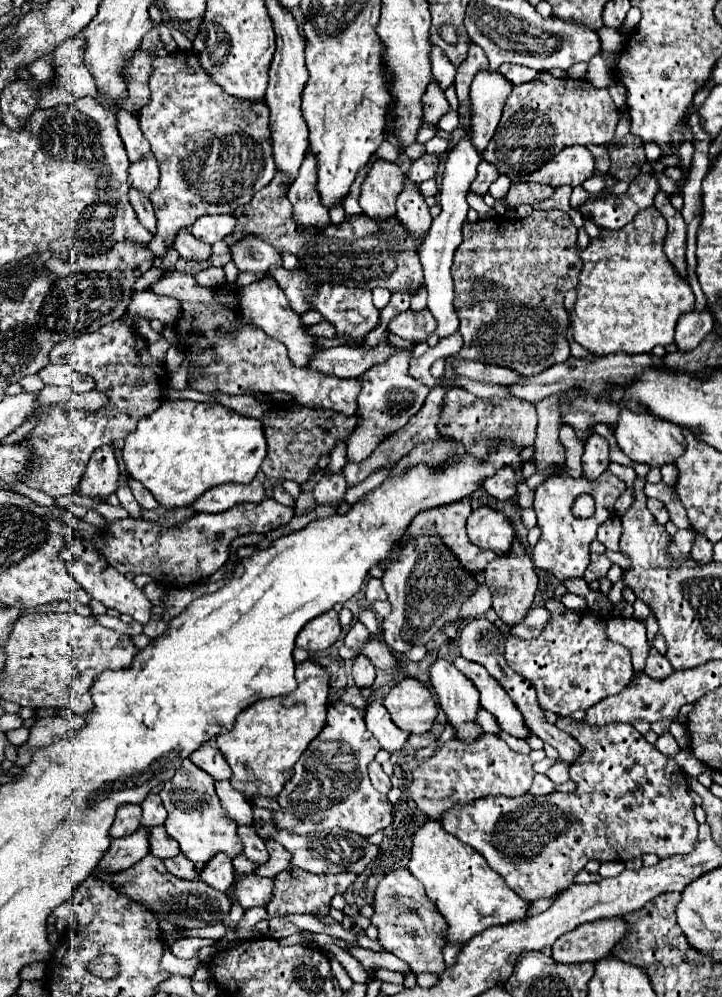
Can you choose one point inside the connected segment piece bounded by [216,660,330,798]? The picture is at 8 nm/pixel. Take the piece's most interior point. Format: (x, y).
(267, 739)

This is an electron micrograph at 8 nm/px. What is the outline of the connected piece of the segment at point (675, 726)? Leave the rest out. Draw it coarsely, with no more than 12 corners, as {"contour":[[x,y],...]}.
{"contour":[[672,720],[670,732],[688,750],[688,730],[680,720]]}

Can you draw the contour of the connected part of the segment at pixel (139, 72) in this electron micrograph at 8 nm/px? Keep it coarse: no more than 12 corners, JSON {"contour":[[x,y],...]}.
{"contour":[[148,52],[128,66],[130,96],[122,108],[136,114],[148,100],[152,72]]}

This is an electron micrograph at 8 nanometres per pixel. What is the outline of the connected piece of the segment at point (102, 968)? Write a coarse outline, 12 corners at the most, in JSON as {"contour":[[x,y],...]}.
{"contour":[[102,956],[90,964],[92,974],[116,976],[112,956]]}

